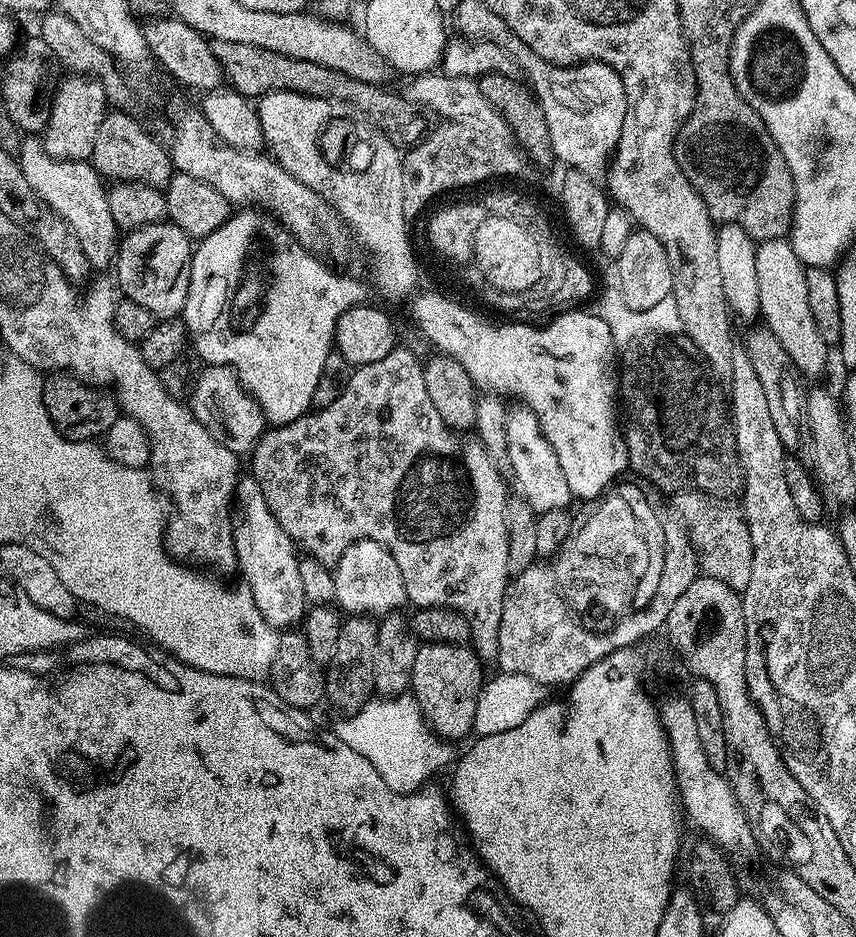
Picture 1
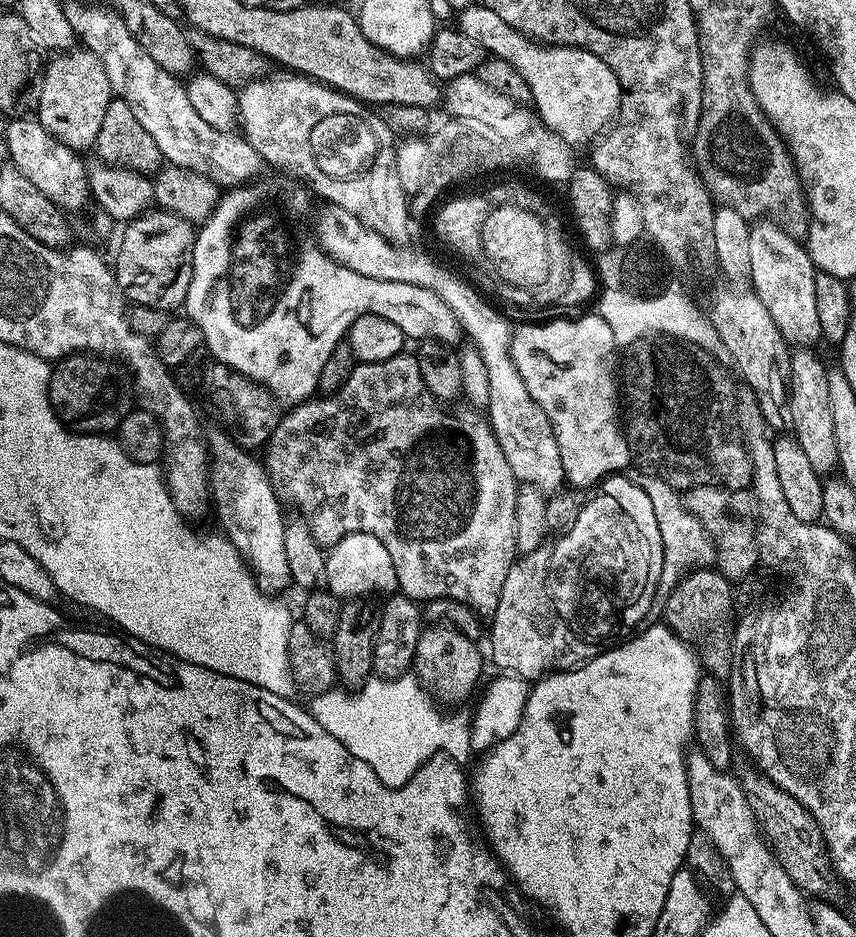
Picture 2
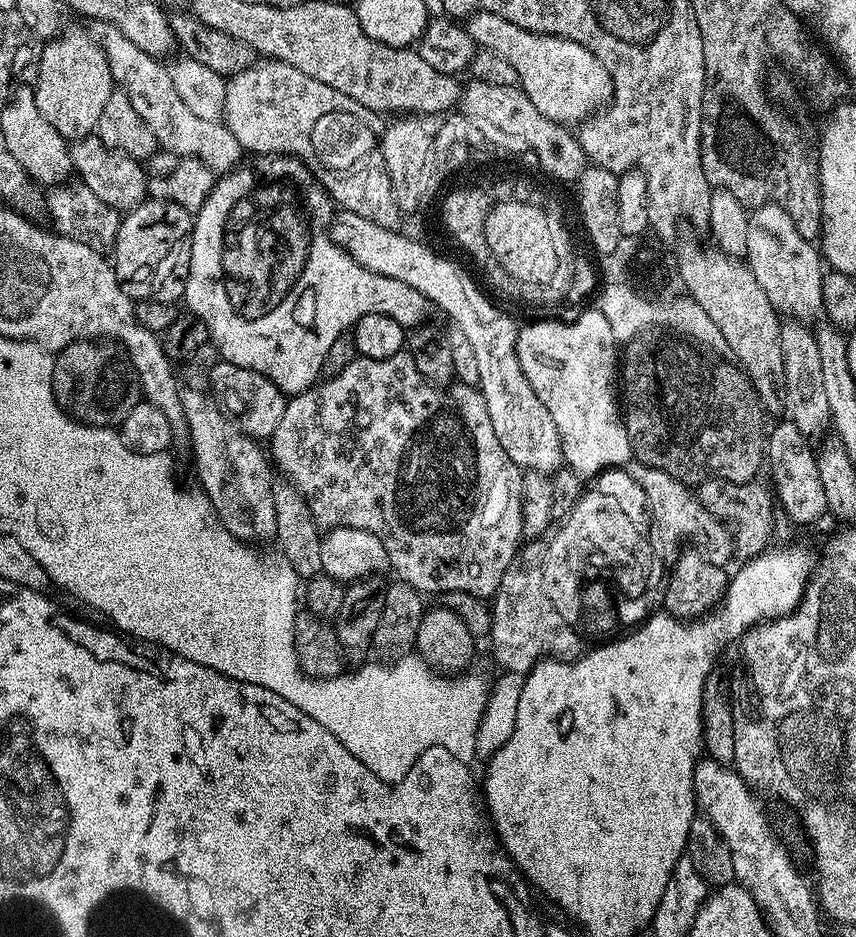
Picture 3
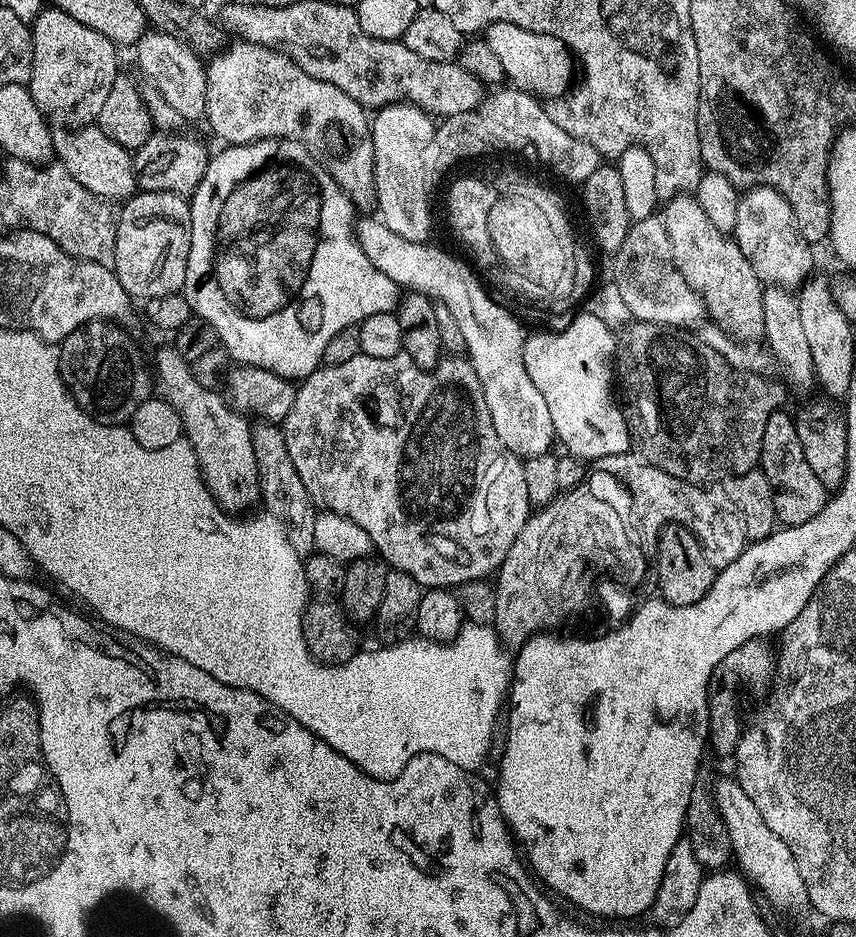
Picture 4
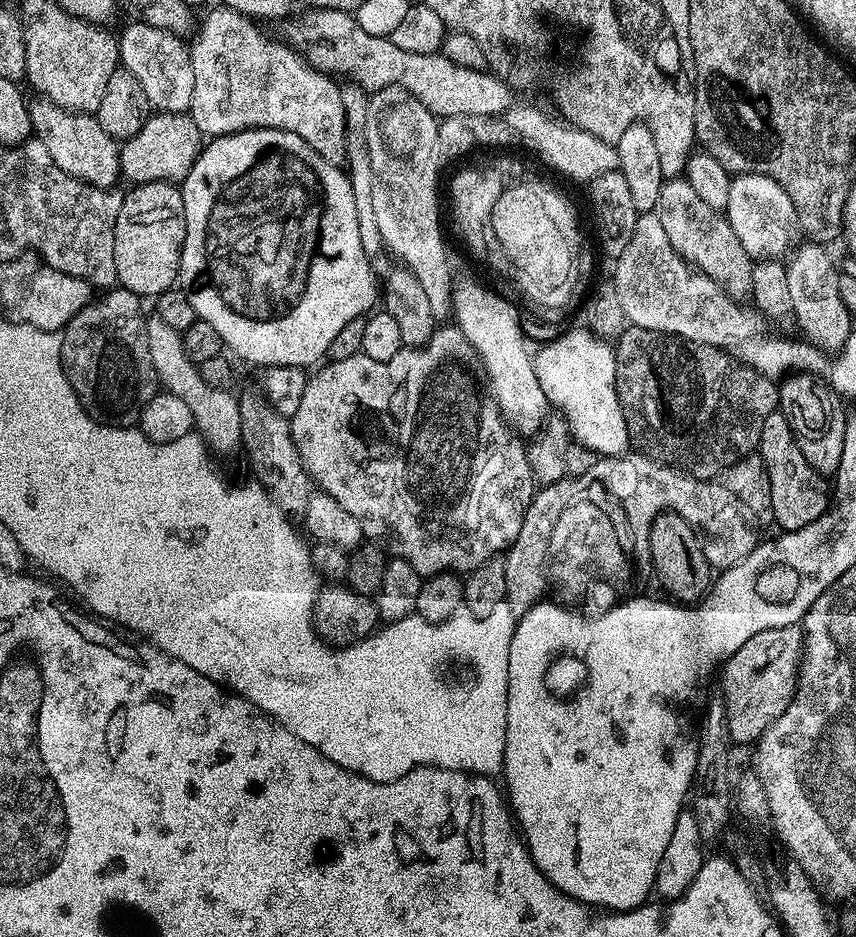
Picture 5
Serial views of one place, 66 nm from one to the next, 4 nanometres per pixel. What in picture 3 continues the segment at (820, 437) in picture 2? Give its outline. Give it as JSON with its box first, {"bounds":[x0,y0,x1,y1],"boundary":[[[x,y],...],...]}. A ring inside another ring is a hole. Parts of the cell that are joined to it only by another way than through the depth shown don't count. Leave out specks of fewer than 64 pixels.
{"bounds":[780,318,832,438],"boundary":[[[788,318],[780,325],[780,341],[784,355],[784,379],[782,381],[782,408],[802,434],[809,438],[823,437],[829,431],[832,415],[822,382],[822,360],[818,358],[818,344],[813,331],[797,320]]]}

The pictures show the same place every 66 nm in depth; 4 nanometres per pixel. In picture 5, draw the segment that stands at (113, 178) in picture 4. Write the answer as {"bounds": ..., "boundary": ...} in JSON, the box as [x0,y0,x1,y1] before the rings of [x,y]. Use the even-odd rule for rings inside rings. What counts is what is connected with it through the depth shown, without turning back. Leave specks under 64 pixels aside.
{"bounds":[28,99,120,188],"boundary":[[[33,99],[28,106],[32,136],[46,146],[46,154],[54,158],[54,166],[95,188],[117,187],[120,174],[120,144],[86,112],[70,112],[60,108],[53,100]]]}

